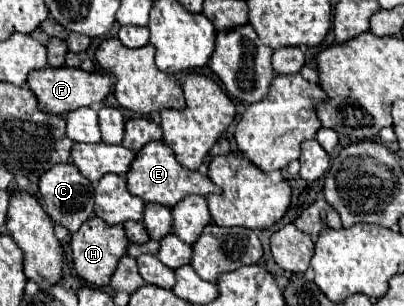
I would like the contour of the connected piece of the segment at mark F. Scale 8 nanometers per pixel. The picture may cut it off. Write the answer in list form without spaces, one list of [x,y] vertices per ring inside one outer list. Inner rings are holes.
[[[43,67],[29,73],[27,85],[35,93],[37,105],[41,111],[51,113],[51,115],[65,115],[73,109],[101,103],[107,97],[107,93],[113,89],[115,79],[107,73],[89,73],[89,71],[73,69],[73,67]]]

